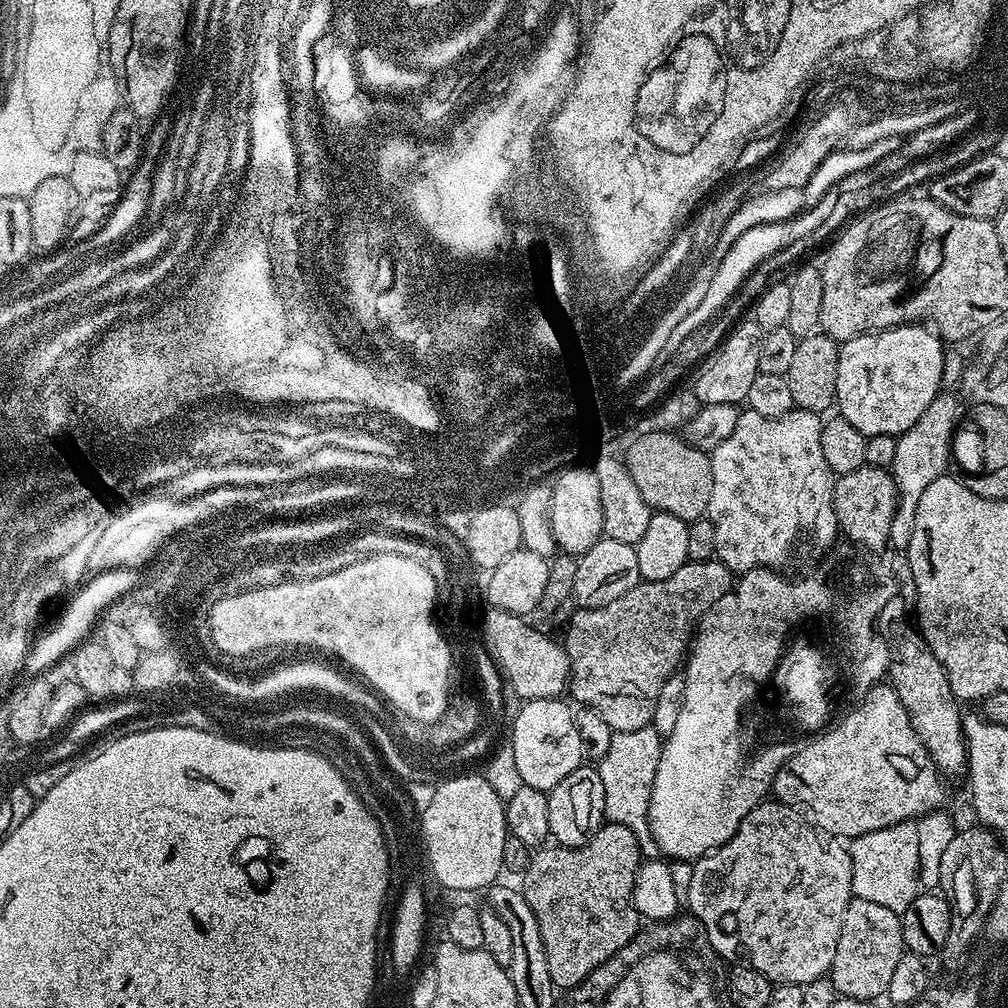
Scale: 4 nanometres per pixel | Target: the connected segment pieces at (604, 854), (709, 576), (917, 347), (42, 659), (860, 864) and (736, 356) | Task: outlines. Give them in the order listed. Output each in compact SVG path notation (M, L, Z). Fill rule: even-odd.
M605 822L586 842L577 848L544 846L531 853L528 869L522 873L522 893L538 922L550 978L555 987L569 990L578 986L598 966L611 959L641 931L642 917L632 904L636 872L642 863L641 837L633 829Z
M715 558L711 560L688 560L686 564L670 575L670 578L665 578L662 581L638 583L634 586L634 590L626 590L626 594L622 594L622 598L614 598L614 602L609 602L606 606L598 606L597 608L577 607L575 609L576 613L572 616L572 621L568 624L568 633L562 636L564 651L568 653L570 696L572 692L573 698L577 700L575 703L590 710L598 710L598 714L602 714L602 718L606 721L606 726L610 726L613 732L632 731L649 727L654 714L654 700L658 690L662 690L662 682L666 682L666 678L677 675L678 669L685 663L690 641L700 620L715 606L718 598L722 598L730 591L733 583L734 573L721 560Z
M900 324L896 328L886 328L882 332L865 332L863 336L843 341L838 358L835 403L835 407L840 408L839 415L846 422L850 422L850 426L857 428L865 438L878 434L898 437L910 430L925 413L930 402L942 391L946 355L943 347L945 345L940 337L924 324Z
M114 568L95 573L90 577L92 579L67 599L68 604L54 622L49 623L44 634L35 637L30 656L30 668L40 668L47 673L44 664L49 664L52 668L54 668L52 660L60 664L65 659L65 655L67 657L91 635L92 630L88 626L88 620L94 620L92 612L98 612L96 608L99 608L101 613L104 613L112 603L139 587L142 582L140 575L141 573L135 568Z
M912 820L857 836L847 849L852 863L852 894L855 899L878 902L878 906L886 906L886 910L903 914L906 906L920 895L918 830Z
M755 318L741 319L725 336L724 341L705 360L696 365L690 387L693 394L700 399L701 405L718 402L743 405L747 401L750 386L760 372L758 350L762 346L764 334Z

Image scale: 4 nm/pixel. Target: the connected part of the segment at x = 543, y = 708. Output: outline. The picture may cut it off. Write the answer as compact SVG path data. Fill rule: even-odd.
M563 699L525 700L512 720L510 743L514 750L515 765L521 774L521 782L534 790L551 792L566 774L585 763L582 738L578 738L578 726L574 726L574 712L564 705Z

